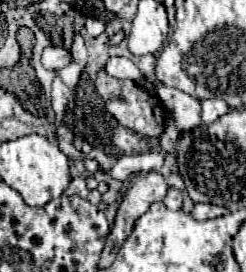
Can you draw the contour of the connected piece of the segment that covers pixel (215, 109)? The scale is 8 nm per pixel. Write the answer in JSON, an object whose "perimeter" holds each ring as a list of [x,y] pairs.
{"perimeter":[[[205,99],[201,101],[202,117],[200,125],[208,127],[211,123],[215,122],[221,115],[227,113],[227,103],[223,99]]]}

